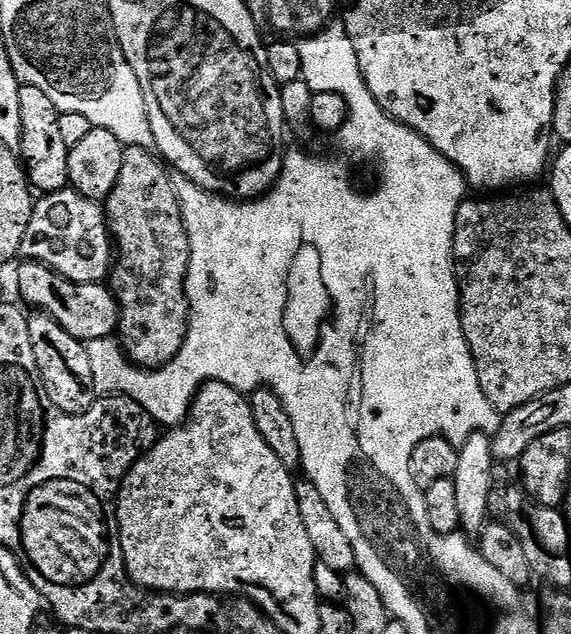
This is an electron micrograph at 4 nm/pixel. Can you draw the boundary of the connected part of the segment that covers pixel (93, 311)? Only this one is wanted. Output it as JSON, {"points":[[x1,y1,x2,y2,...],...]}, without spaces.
{"points":[[24,260,21,265,16,272,16,288,20,291,19,299,29,309,49,316,58,326,66,330,67,334,83,342,106,338,117,331,120,307,116,304,111,287,103,283,75,284,58,275,53,268,38,263,37,260]]}

